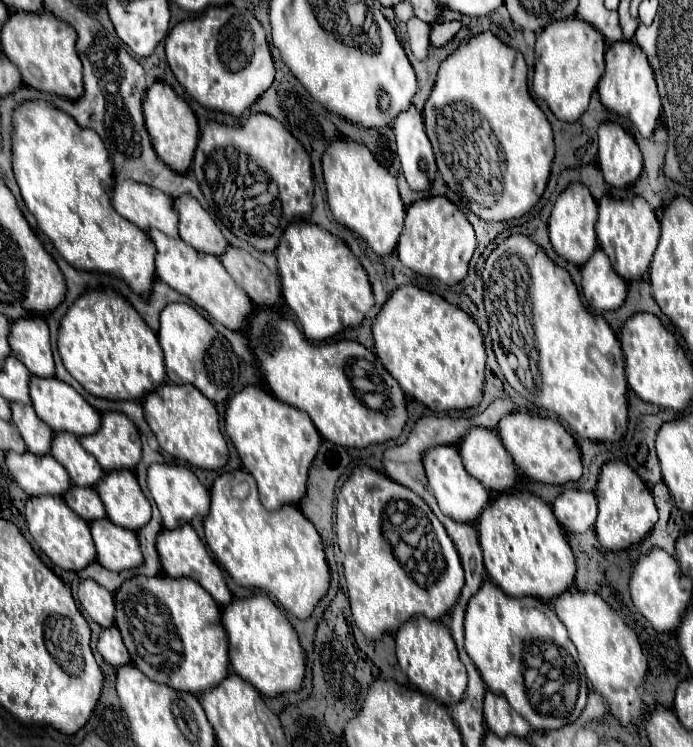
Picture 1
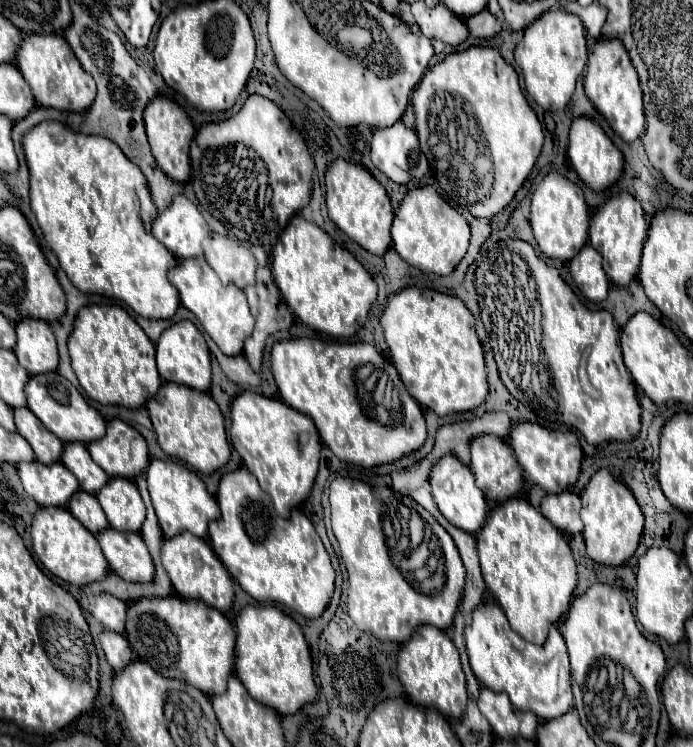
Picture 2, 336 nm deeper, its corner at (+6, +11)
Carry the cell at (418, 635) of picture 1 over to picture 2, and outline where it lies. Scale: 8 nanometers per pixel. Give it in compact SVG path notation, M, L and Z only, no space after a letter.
M433 626L417 628L417 632L413 632L411 640L405 642L399 650L397 672L399 672L399 680L413 704L431 706L437 712L441 712L445 718L459 720L463 716L465 704L467 704L465 674L461 670L459 652L445 632L441 632L439 628L433 628Z

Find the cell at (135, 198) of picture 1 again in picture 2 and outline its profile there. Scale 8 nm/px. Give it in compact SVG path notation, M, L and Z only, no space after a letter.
M175 196L173 204L153 220L153 236L183 260L203 258L203 242L211 234L197 206L185 196Z

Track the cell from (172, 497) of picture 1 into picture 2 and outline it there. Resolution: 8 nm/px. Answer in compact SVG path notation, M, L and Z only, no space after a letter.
M151 460L147 468L147 486L165 538L173 538L185 530L197 538L205 538L209 520L217 520L217 516L221 516L217 500L207 492L201 478L179 462Z

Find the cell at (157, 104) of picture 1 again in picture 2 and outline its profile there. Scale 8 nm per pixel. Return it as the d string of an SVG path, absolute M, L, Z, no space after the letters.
M157 96L147 108L145 108L145 128L147 128L147 138L149 138L149 146L153 152L153 158L157 160L159 168L175 182L187 182L189 178L189 146L191 140L195 136L195 128L193 122L189 120L189 116L185 114L185 110L167 98Z

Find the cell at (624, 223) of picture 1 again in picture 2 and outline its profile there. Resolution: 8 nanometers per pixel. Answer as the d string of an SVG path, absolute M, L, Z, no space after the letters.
M621 192L619 196L609 198L605 206L593 216L589 226L589 242L593 248L597 248L597 252L601 252L605 274L615 286L623 288L629 286L629 282L637 276L645 238L647 238L647 220L643 208L629 192Z

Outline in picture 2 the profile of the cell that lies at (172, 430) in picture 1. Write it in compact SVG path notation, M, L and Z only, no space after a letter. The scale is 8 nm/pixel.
M167 382L147 402L147 410L157 434L157 442L165 454L185 462L201 474L211 474L229 462L231 448L225 436L223 416L207 392L195 392L191 388L183 388L181 384Z

